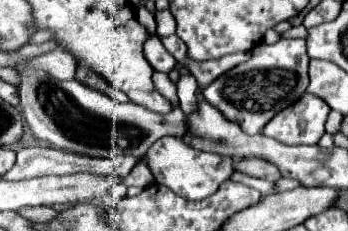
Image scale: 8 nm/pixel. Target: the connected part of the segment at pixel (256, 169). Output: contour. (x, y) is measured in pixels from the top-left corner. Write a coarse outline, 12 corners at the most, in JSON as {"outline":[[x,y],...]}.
{"outline":[[245,159],[235,167],[253,177],[279,181],[281,171],[265,159]]}

